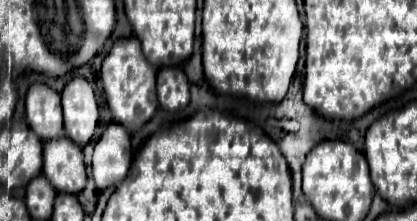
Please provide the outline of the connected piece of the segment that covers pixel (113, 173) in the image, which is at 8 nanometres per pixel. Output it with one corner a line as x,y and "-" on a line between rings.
108,124
102,138
94,146
92,176
98,190
118,186
128,174
132,162
130,134
120,124

